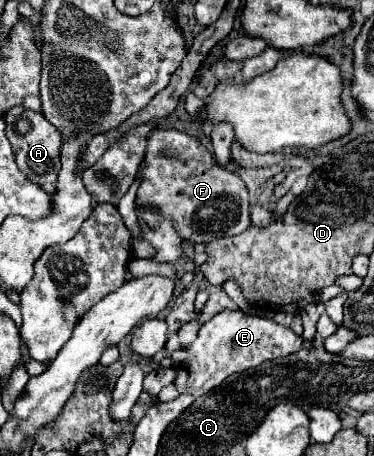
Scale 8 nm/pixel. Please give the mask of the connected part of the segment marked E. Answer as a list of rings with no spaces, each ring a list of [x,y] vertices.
[[[225,310],[215,314],[209,322],[205,322],[199,328],[197,340],[183,350],[185,352],[183,360],[181,360],[181,350],[171,354],[175,362],[173,368],[177,372],[175,384],[179,392],[201,396],[211,388],[215,388],[217,384],[221,384],[231,374],[243,372],[247,368],[255,368],[265,360],[275,360],[275,358],[295,354],[301,348],[303,348],[303,338],[297,336],[291,328],[261,316],[245,314],[241,310],[231,310],[231,312]]]

